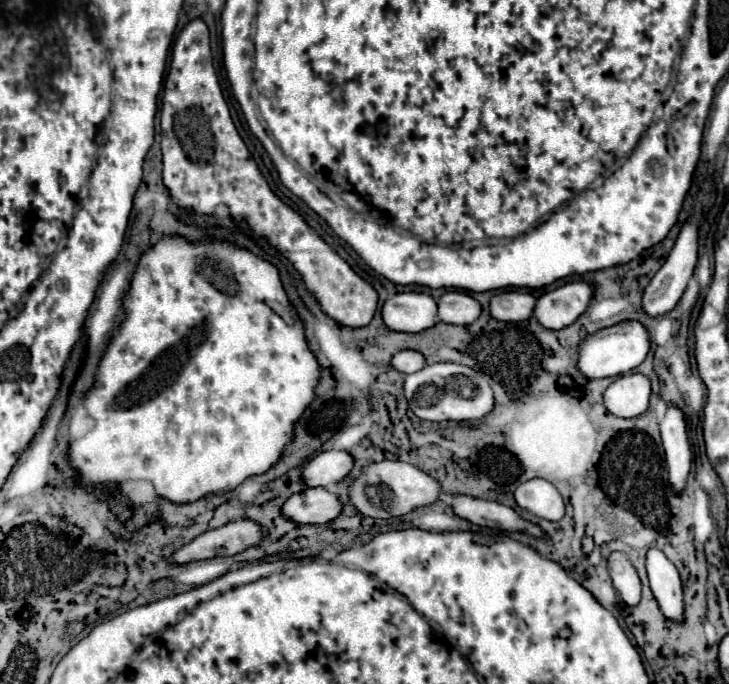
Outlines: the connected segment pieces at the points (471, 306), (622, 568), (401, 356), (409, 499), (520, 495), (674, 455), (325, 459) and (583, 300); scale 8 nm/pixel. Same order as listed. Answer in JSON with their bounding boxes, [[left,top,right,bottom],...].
[[436,291,480,325],[608,553,640,605],[392,351,424,373],[350,461,440,519],[514,479,564,521],[660,407,692,493],[302,451,352,487],[534,281,592,329]]

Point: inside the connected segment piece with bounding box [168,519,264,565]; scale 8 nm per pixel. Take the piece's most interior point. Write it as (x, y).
(232, 538)

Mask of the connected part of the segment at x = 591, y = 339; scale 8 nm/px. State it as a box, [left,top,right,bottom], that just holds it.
[576,321,650,379]

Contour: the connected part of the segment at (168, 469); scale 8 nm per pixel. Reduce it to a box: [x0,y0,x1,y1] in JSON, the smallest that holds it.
[70,237,318,503]

